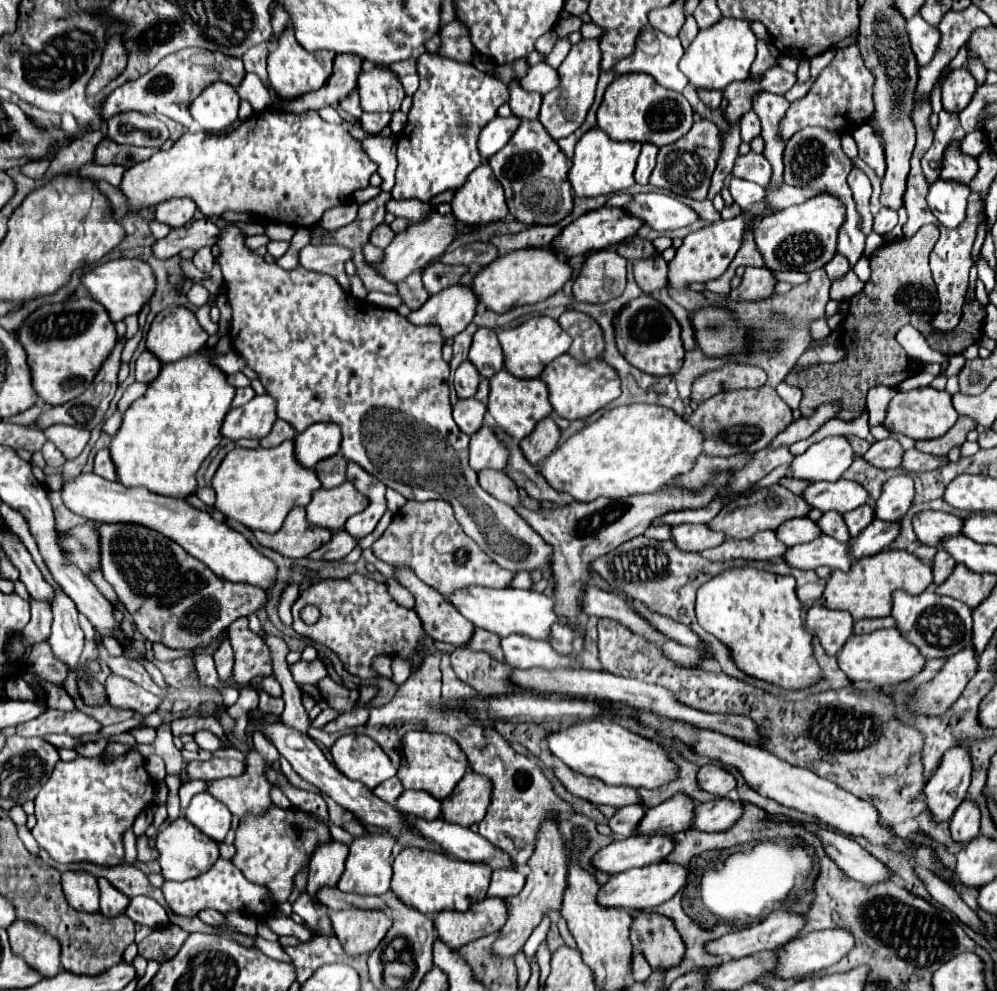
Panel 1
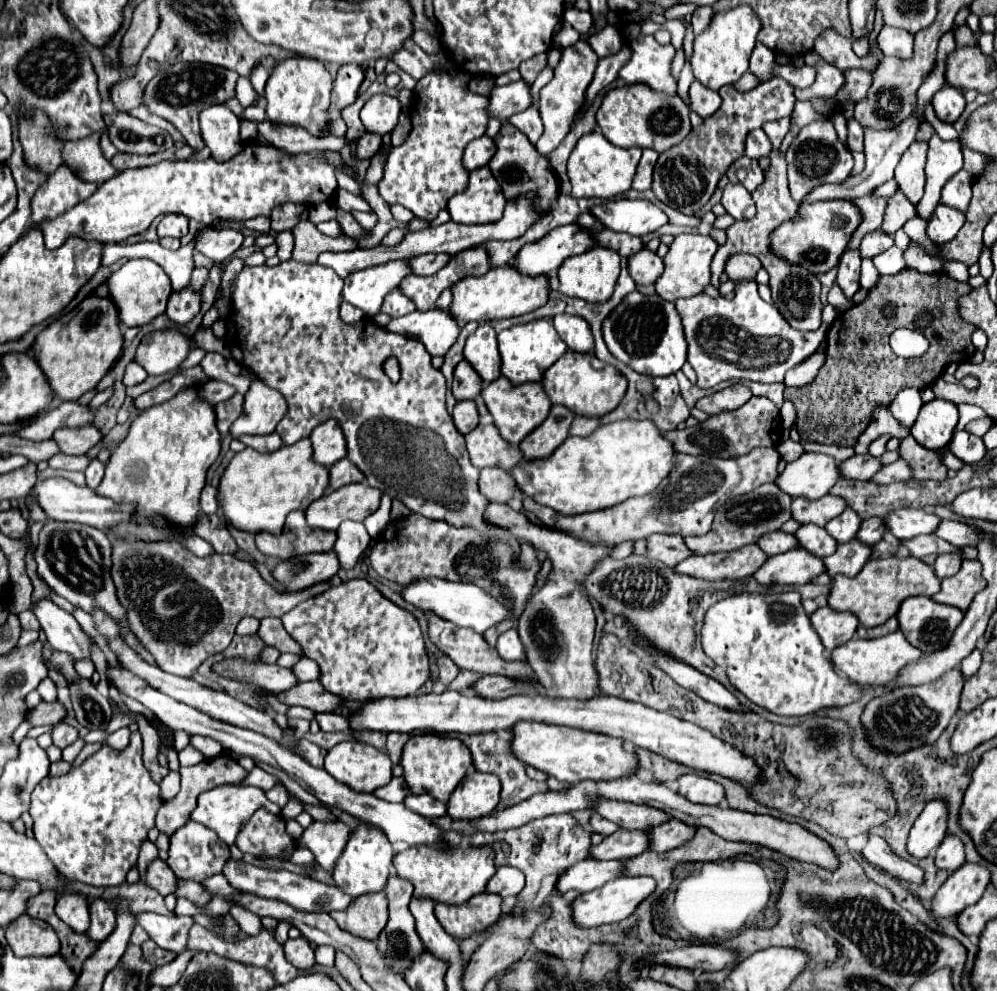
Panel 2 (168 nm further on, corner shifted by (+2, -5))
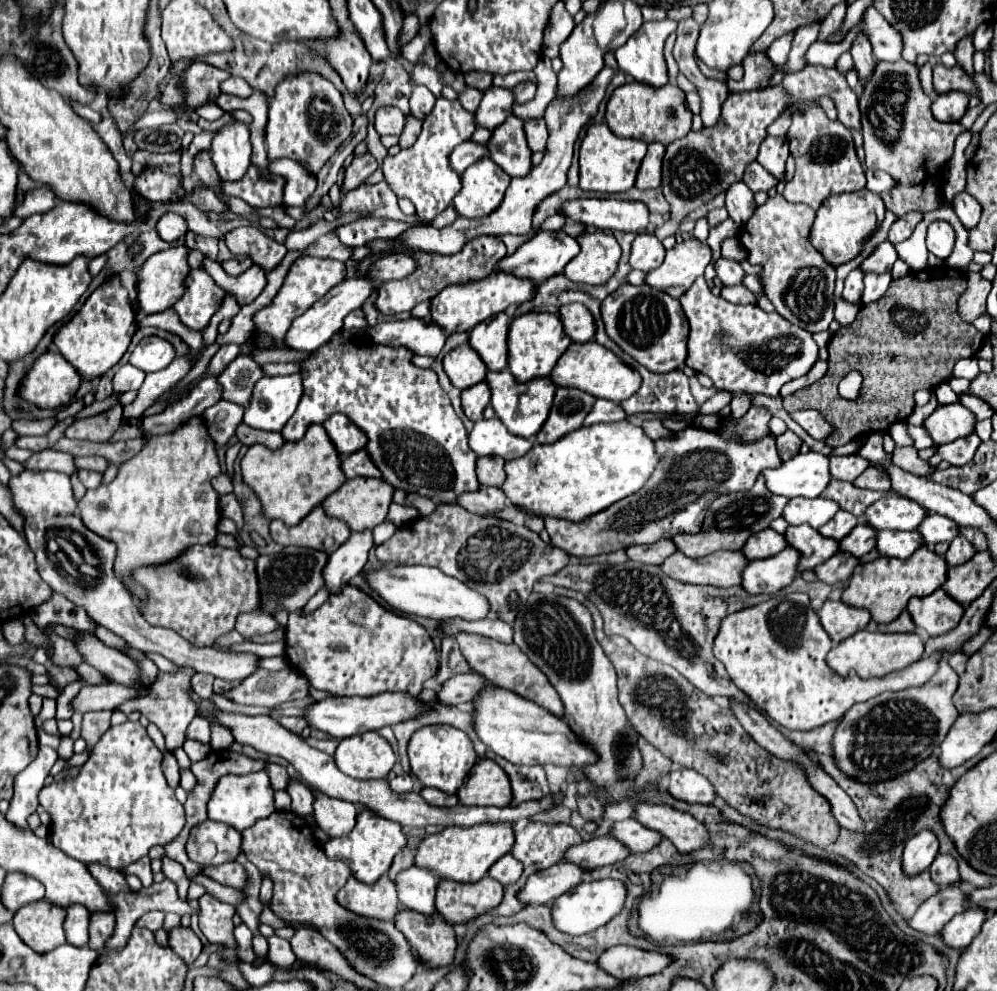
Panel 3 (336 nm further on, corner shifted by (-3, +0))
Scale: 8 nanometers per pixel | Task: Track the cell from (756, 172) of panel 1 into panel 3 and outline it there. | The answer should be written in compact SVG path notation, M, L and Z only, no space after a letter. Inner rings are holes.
M757 160L751 162L747 168L745 168L745 174L743 174L743 182L753 190L753 192L759 192L759 190L769 190L777 184L777 178L773 178L773 174L769 174Z

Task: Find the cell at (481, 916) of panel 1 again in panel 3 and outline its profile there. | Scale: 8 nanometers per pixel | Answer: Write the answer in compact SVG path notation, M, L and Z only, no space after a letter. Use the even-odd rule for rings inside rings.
M485 876L475 884L439 882L437 886L437 912L449 924L465 924L477 916L497 908L503 900L503 886Z

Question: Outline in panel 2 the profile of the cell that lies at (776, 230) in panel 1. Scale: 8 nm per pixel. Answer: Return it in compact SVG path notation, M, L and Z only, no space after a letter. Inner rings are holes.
M852 201L802 203L796 219L782 223L776 231L772 231L772 249L780 257L790 259L790 263L800 263L804 269L818 275L838 265L838 259L844 253L860 221L862 221L860 209Z

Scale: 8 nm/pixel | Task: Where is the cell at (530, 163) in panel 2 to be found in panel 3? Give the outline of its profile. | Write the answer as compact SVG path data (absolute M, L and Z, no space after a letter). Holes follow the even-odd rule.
M517 116L507 118L501 126L493 130L491 140L487 142L489 158L497 162L509 176L525 176L531 172L531 150L525 140L523 120Z

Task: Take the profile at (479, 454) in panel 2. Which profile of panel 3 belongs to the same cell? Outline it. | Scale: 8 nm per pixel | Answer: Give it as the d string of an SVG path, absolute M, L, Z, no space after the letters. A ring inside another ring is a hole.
M481 418L469 434L469 446L477 456L501 456L513 460L527 454L533 442L509 434L499 418Z

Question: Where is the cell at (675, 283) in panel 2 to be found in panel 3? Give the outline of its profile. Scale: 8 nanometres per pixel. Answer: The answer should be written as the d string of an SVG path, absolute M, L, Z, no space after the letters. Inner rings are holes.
M689 238L677 242L671 250L667 250L665 262L657 270L651 270L645 282L651 288L679 298L699 276L703 276L709 262L711 248L697 238Z

